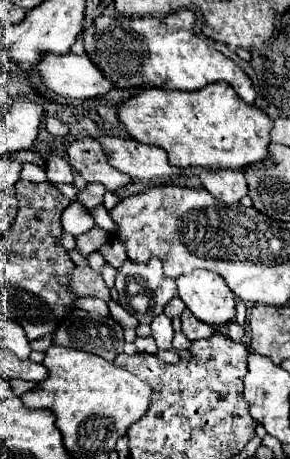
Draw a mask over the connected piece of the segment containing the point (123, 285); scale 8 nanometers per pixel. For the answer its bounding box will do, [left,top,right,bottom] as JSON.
[115,258,177,324]

